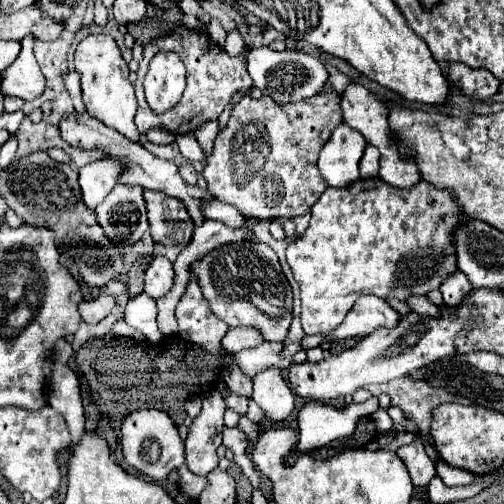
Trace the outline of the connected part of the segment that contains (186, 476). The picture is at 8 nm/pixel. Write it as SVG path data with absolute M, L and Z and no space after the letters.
M182 464L178 468L178 472L180 472L180 490L186 496L190 496L190 498L196 500L200 496L200 492L204 490L204 486L206 486L206 478L198 476L198 474L192 474L186 464Z

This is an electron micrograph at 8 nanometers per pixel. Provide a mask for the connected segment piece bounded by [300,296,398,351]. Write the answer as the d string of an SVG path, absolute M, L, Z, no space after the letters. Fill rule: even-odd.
M360 296L354 308L348 312L346 320L342 322L334 334L306 335L301 340L303 350L319 346L324 340L342 340L350 336L366 336L372 334L376 328L392 328L398 322L398 312L392 310L386 300L378 300L376 296Z

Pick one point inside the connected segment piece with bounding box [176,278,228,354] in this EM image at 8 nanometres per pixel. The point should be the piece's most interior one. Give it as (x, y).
(196, 323)

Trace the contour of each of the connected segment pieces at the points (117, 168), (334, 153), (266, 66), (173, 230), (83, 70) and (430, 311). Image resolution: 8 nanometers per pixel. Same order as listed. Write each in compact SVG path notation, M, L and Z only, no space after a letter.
M110 156L80 168L80 188L86 206L94 210L118 184L118 176L122 176L124 170L126 164L122 164L122 160L112 160Z
M340 124L332 130L330 140L320 150L318 168L328 186L346 188L354 180L358 180L358 162L366 148L366 138L350 128L348 124Z
M252 48L246 54L246 62L248 62L248 74L254 80L254 86L258 86L262 94L274 98L280 104L298 102L302 98L310 98L318 94L318 90L324 86L328 76L324 64L318 58L296 50L274 52L270 48Z
M146 190L144 198L152 240L162 246L184 248L192 240L192 232L196 226L194 220L190 220L186 206L180 200L154 190Z
M104 32L100 34L88 34L84 40L80 40L76 52L74 52L74 64L80 74L82 82L82 98L84 106L90 116L98 118L106 126L118 130L132 142L140 142L140 132L134 124L134 114L138 108L136 96L134 96L134 86L128 80L128 64L122 58L122 52L116 44L116 40Z
M410 296L410 300L406 302L414 312L418 314L428 314L428 316L434 316L438 312L438 308L426 298L426 296Z

